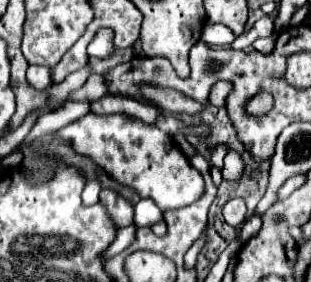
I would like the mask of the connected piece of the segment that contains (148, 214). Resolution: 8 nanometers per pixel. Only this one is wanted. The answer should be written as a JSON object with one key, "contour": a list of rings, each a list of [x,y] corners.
{"contour":[[[141,200],[135,204],[135,226],[153,226],[163,220],[163,212],[153,200]]]}

